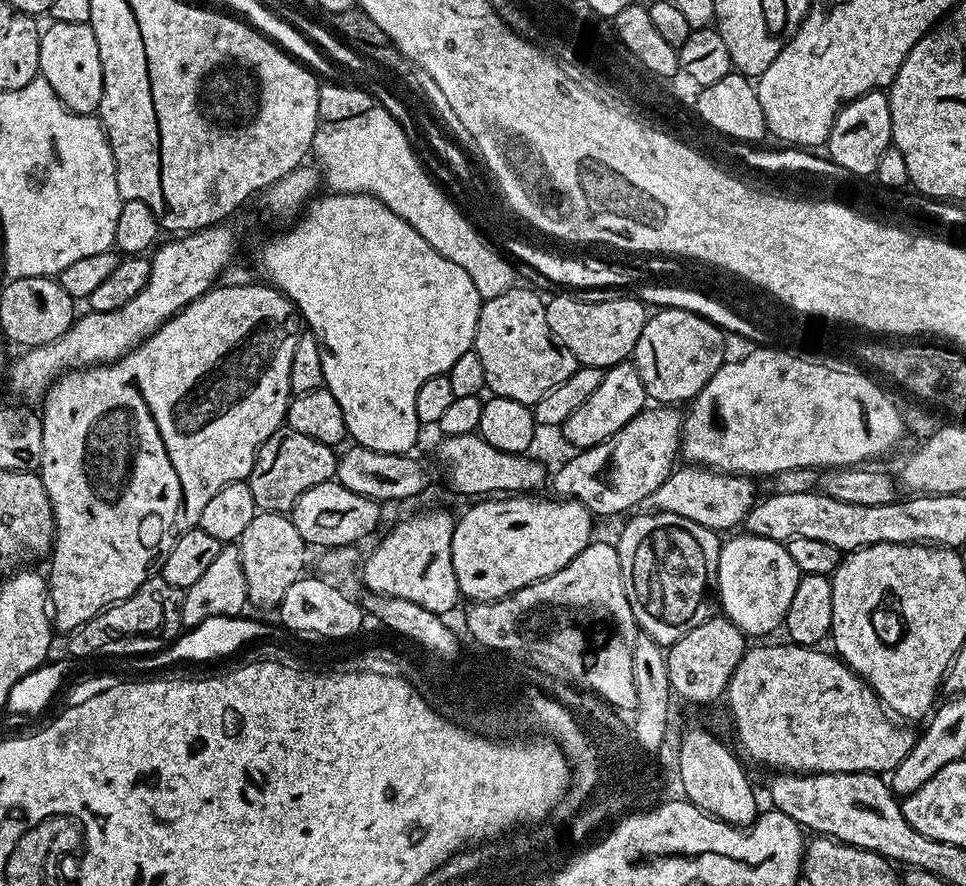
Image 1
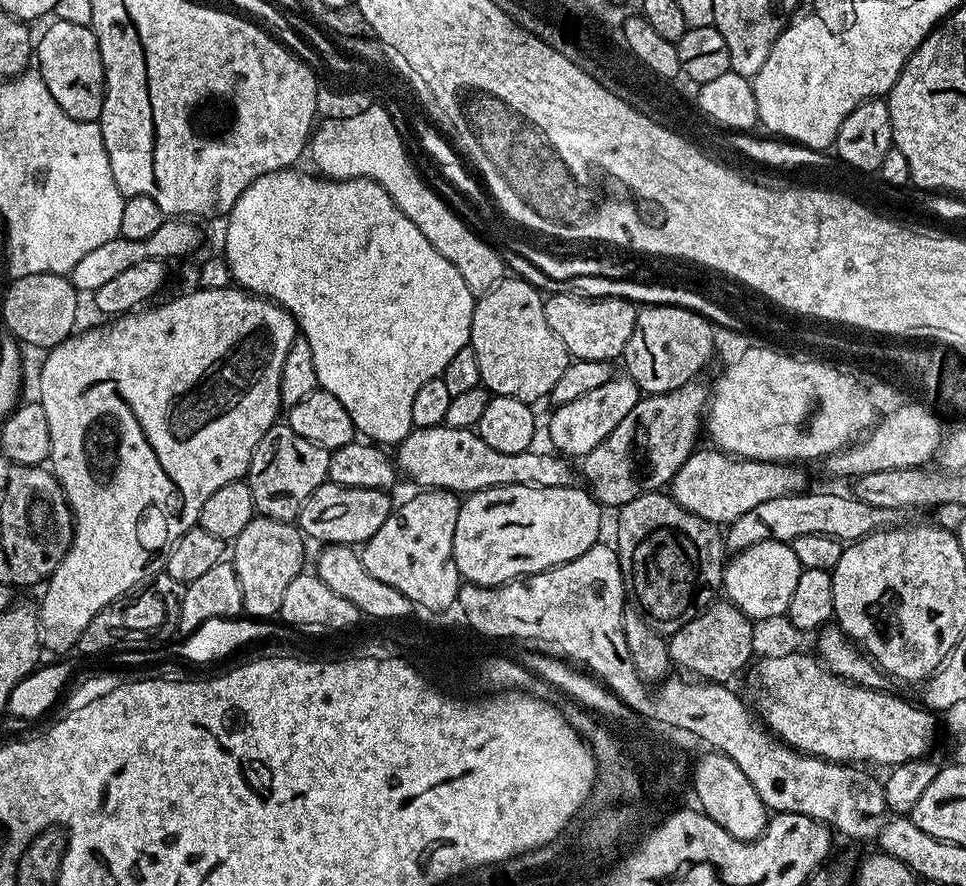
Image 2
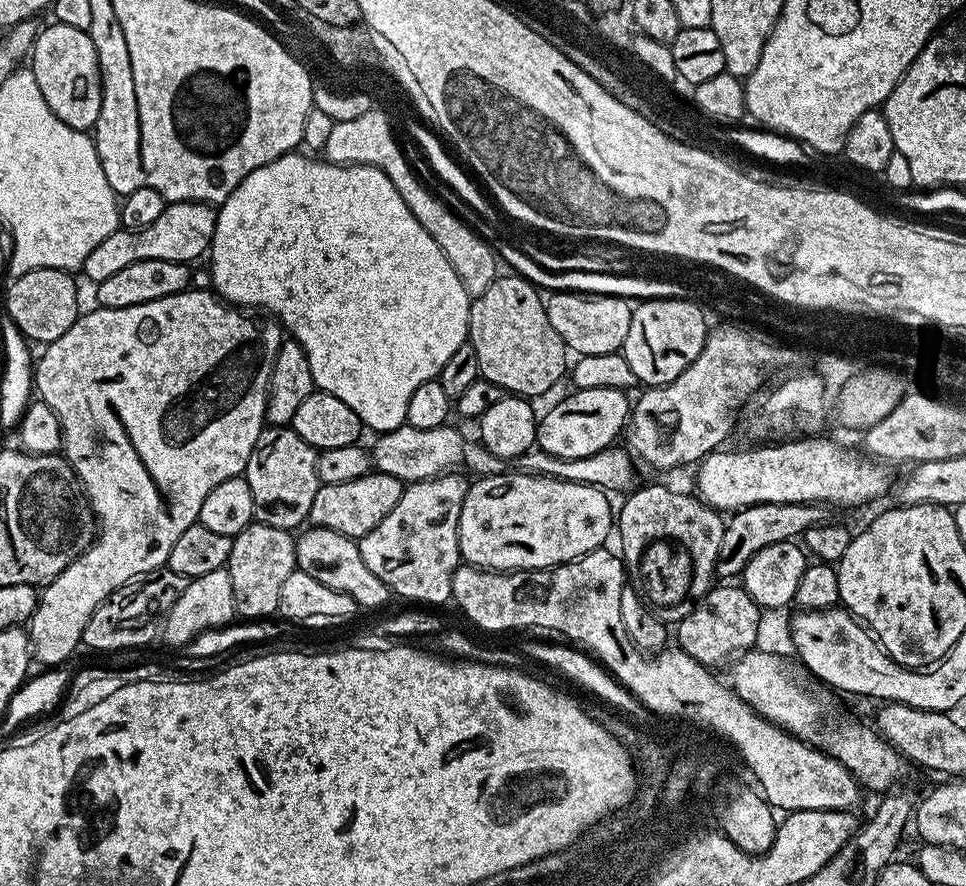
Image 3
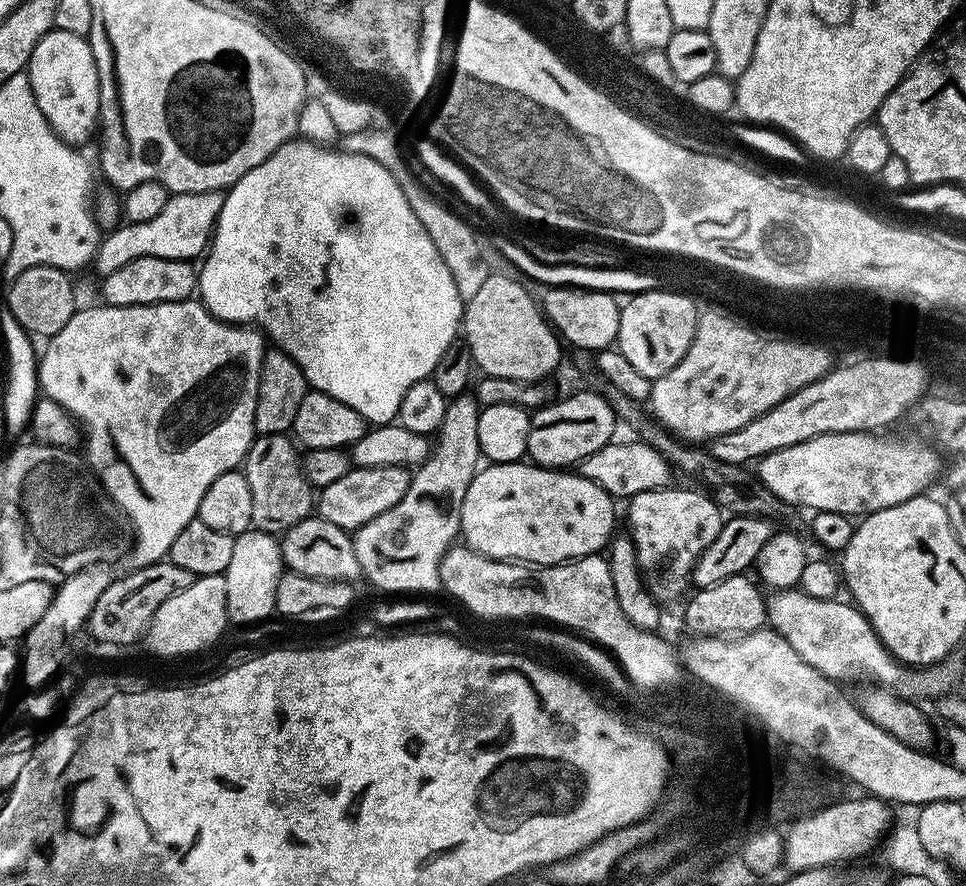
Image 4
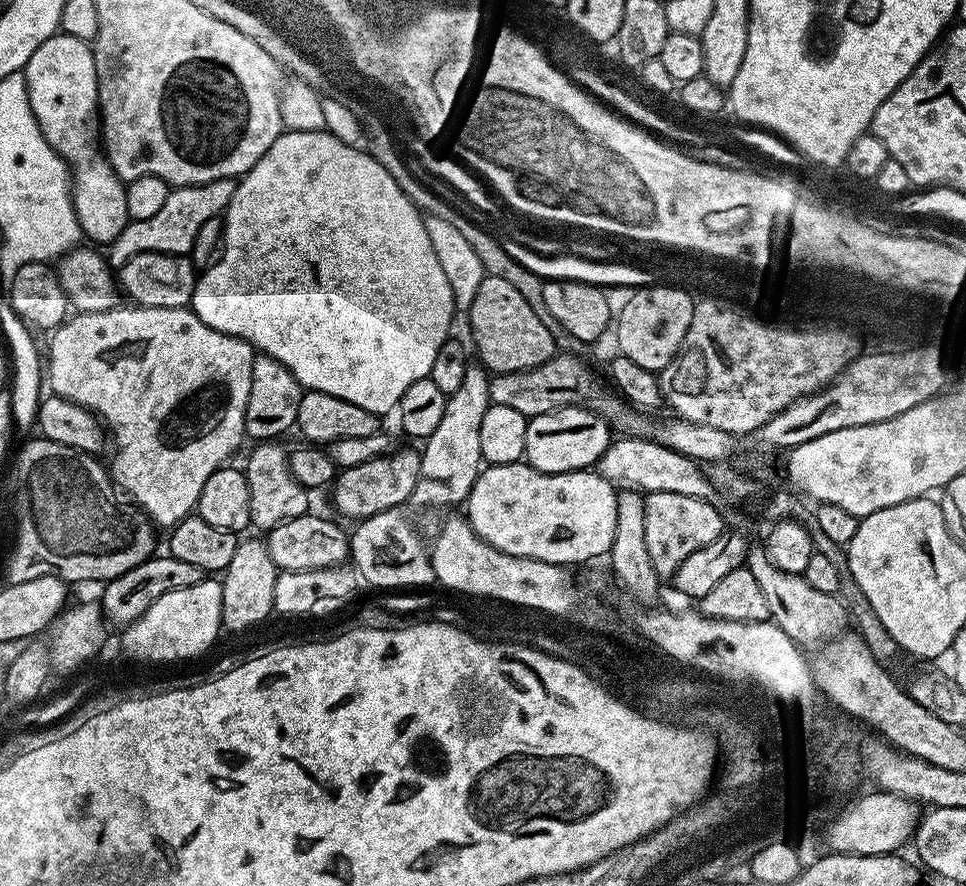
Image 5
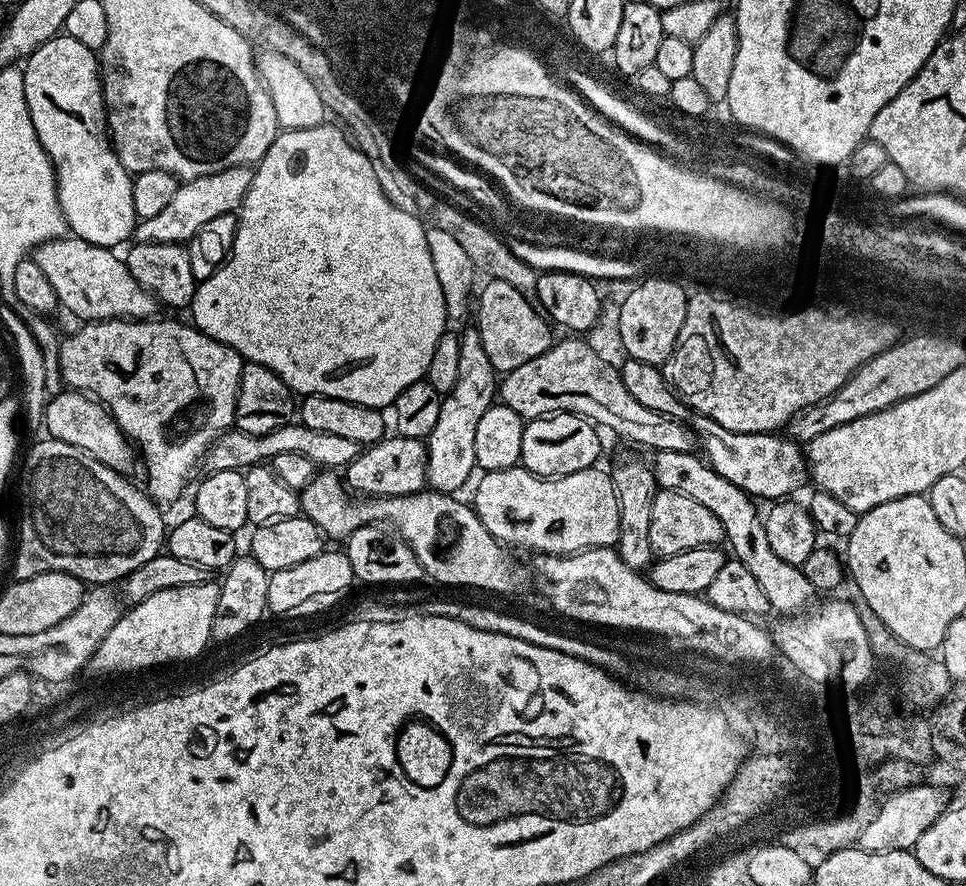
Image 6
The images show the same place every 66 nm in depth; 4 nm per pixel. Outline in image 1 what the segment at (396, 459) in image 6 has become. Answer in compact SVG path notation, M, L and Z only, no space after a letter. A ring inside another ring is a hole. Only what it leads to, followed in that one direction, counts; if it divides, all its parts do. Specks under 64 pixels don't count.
M333 478L318 486L310 486L310 490L298 498L290 515L305 545L317 544L320 550L327 550L359 545L359 540L366 539L379 526L380 508L377 501L354 494L354 490L346 490L346 486Z

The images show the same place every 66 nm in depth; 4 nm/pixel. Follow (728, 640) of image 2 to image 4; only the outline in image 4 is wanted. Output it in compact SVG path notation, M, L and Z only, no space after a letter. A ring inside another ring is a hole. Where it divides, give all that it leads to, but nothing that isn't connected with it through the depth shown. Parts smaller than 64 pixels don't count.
M751 575L731 576L718 582L718 586L701 588L693 593L684 608L684 620L693 637L741 637L765 627L768 601L761 585Z

